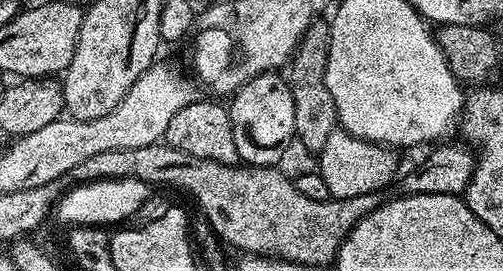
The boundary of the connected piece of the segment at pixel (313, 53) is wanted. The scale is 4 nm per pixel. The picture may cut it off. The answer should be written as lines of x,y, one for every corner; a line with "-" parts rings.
319,18
308,26
300,38
298,48
294,51
288,65
288,83
292,90
292,106
296,106
294,118
294,140
302,143
311,154
324,150
324,142
338,127
336,106
332,94
328,94
326,85
326,63
330,45
330,26
325,19

